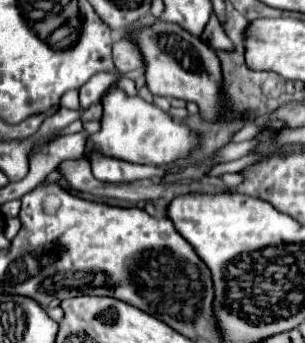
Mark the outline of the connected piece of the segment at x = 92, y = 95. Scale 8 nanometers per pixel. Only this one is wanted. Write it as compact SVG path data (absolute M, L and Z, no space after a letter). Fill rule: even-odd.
M97 73L93 75L79 91L79 99L81 99L81 109L89 109L91 105L99 103L101 101L101 95L103 91L115 81L113 75L107 75L107 73Z

